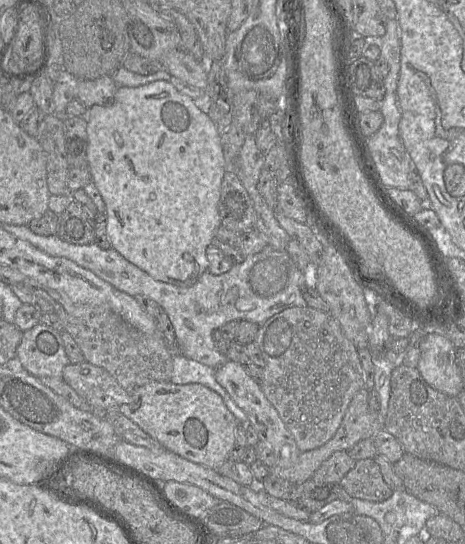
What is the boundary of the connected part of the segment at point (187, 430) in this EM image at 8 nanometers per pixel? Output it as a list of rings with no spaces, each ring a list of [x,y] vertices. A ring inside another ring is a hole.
[[[155,381],[135,388],[130,394],[131,403],[120,405],[118,410],[145,433],[157,440],[166,450],[188,461],[215,470],[228,460],[236,443],[236,429],[240,422],[226,407],[217,392],[197,383],[178,385],[170,381]]]

